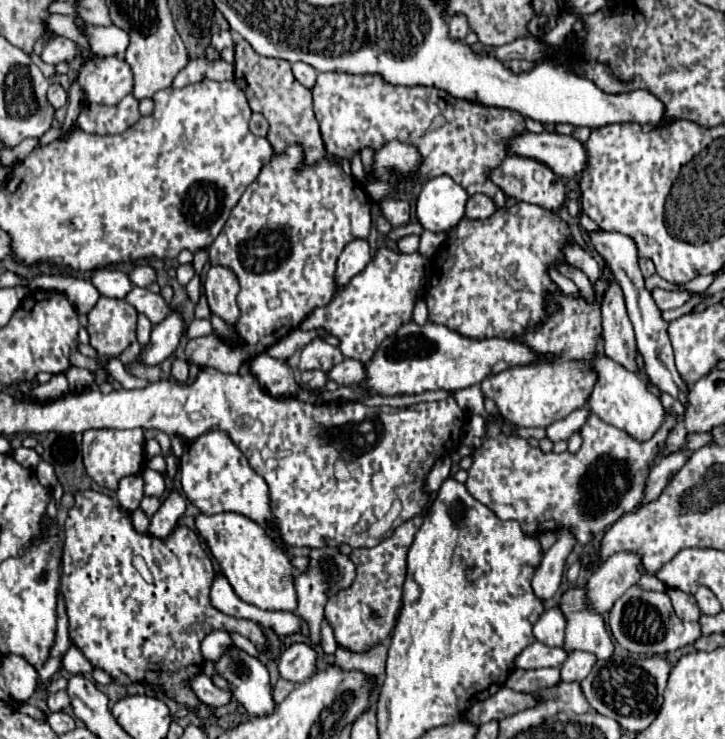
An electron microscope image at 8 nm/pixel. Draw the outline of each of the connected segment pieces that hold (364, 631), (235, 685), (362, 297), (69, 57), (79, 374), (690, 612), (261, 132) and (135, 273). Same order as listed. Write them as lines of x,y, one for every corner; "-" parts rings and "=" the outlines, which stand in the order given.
414,516
406,520
400,528
394,530
392,538
382,540
374,548
352,550
350,560
356,566
356,580
352,586
336,592
326,604
326,620
334,628
336,642
352,652
368,652
370,648
386,642
396,624
396,614
402,606
402,586
406,578
406,554
408,548
420,530
424,518
=
238,646
228,648
214,664
232,692
232,698
246,708
250,716
266,716
274,710
272,686
266,666
=
380,248
368,266
350,280
350,284
338,292
326,308
316,308
302,324
302,330
324,328
340,340
340,350
346,358
360,362
370,360
374,348
386,338
392,336
406,320
412,318
412,308
424,276
426,258
418,252
400,254
390,248
=
54,36
50,42
46,42
40,58
46,64
60,64
60,62
74,62
80,56
82,56
82,50
74,40
64,36
=
74,366
66,370
66,378
70,382
70,392
84,392
94,386
94,374
90,370
82,370
=
668,588
666,590
668,596
672,598
672,604
674,604
674,612
678,618
682,620
688,620
688,622
694,622
700,618
700,608
694,600
692,594
686,594
682,590
676,590
676,588
=
253,113
250,119
250,131
255,136
267,136
269,124
267,120
259,113
=
136,266
130,272
130,280
132,280
132,284
136,284
140,288
148,288
156,280
156,272
150,266

